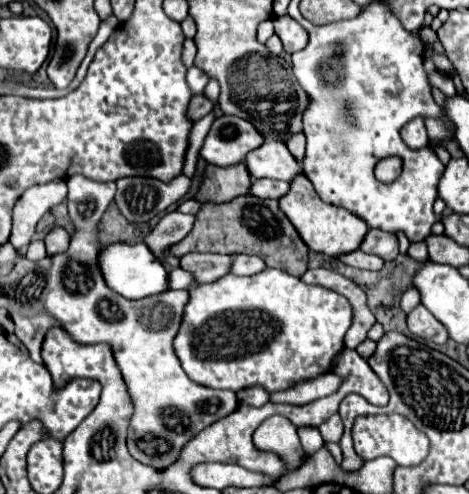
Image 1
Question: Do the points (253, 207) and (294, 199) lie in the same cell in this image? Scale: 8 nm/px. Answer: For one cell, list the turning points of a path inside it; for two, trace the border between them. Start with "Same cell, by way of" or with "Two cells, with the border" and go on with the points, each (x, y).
Two cells, with the border (278, 201), (279, 208), (296, 228), (301, 240), (305, 242), (311, 252)

